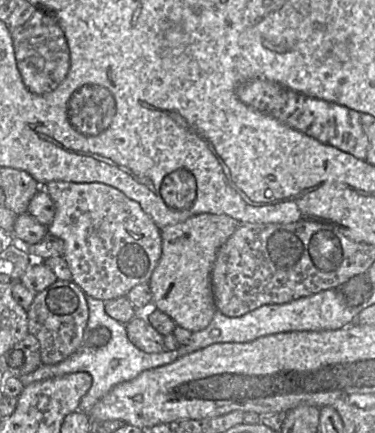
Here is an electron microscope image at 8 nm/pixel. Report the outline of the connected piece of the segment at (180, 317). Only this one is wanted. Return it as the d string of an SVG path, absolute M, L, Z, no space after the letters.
M203 213L161 229L162 255L148 282L153 295L149 309L159 309L176 325L191 332L205 329L216 311L211 284L212 267L219 248L239 223L227 215Z

